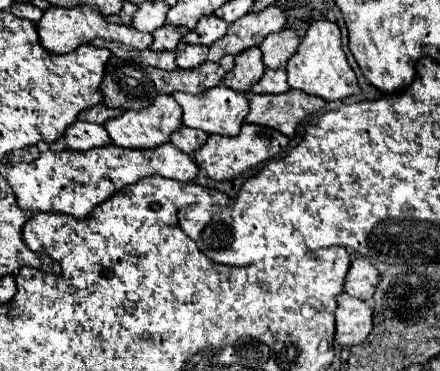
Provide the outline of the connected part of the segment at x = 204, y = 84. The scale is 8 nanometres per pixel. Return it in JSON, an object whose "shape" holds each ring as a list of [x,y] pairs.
{"shape":[[[111,56],[107,62],[107,72],[101,82],[101,92],[103,92],[103,102],[109,108],[123,108],[123,110],[141,110],[147,108],[155,96],[159,94],[173,94],[173,92],[189,92],[189,94],[201,94],[213,86],[219,86],[223,76],[231,70],[233,56],[223,56],[219,62],[205,62],[193,70],[159,70],[147,64],[139,64],[137,60],[121,60],[117,56]]]}

